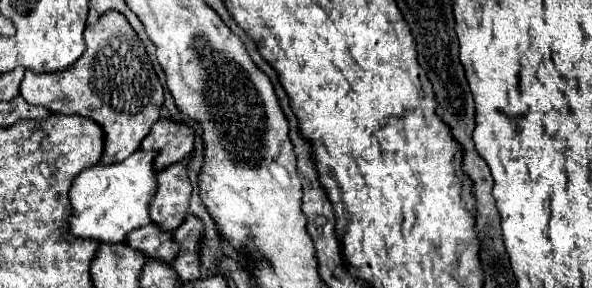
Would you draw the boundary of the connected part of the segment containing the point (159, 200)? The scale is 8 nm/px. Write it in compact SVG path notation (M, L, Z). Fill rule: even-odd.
M192 155L162 169L158 173L158 191L150 203L150 219L164 231L176 231L188 215L192 185L188 179L188 165Z

